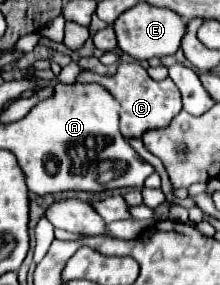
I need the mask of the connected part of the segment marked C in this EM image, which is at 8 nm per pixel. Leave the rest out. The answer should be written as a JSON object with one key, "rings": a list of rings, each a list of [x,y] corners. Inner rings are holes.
{"rings":[[[119,62],[117,72],[113,76],[99,76],[93,72],[85,72],[77,78],[77,82],[97,82],[105,86],[121,104],[121,134],[125,138],[139,138],[143,132],[153,128],[167,128],[171,118],[181,110],[181,94],[175,88],[171,78],[155,82],[147,70],[139,62]]]}

